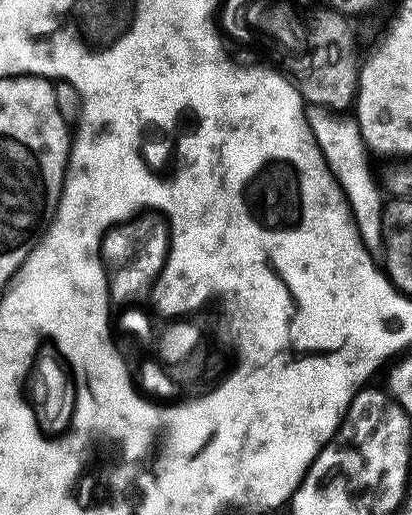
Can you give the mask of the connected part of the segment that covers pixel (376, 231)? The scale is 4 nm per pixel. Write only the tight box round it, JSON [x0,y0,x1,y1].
[310,111,385,255]

